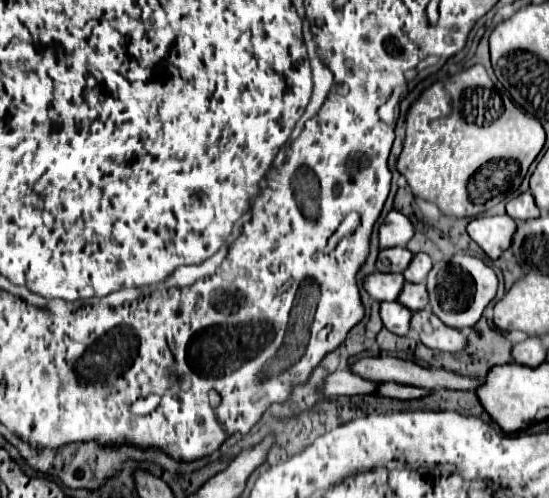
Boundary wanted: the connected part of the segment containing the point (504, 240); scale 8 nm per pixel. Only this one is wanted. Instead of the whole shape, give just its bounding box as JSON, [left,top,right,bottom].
[468,214,516,260]

